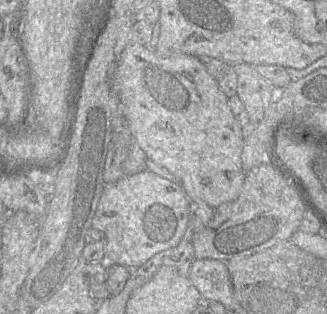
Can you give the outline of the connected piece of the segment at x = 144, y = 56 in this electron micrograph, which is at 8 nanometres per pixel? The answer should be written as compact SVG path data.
M129 42L122 51L113 69L112 89L117 93L120 99L124 118L136 144L145 153L147 159L167 169L179 180L179 185L184 190L190 202L202 202L216 209L221 204L234 201L238 197L246 176L241 164L241 152L244 144L242 126L233 116L228 103L229 99L220 90L218 81L209 74L197 57L183 53L170 54L170 56L158 56L155 52L149 51L143 45Z

